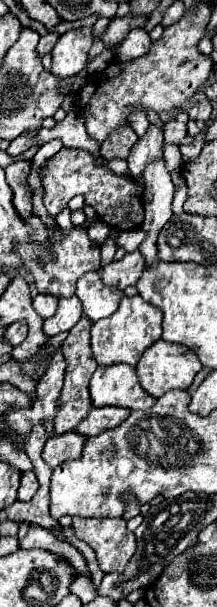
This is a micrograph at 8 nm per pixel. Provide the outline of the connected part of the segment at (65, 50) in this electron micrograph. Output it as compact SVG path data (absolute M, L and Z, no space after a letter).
M81 27L81 29L63 33L51 51L51 55L53 55L51 73L55 73L57 77L63 77L63 79L77 75L87 63L87 53L91 49L91 41L93 39L91 39L89 27Z

